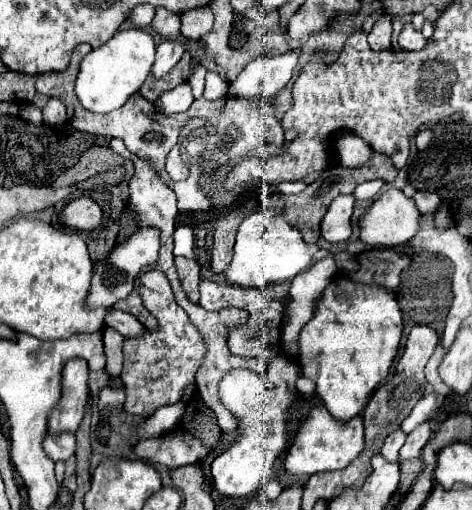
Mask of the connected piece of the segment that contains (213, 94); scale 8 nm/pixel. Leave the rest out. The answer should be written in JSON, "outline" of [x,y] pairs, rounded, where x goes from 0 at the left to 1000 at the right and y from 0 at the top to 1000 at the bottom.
{"outline":[[[441,143],[436,147],[436,175],[432,175],[432,190],[436,194],[466,194],[483,182],[483,163],[462,147],[462,143]]]}

